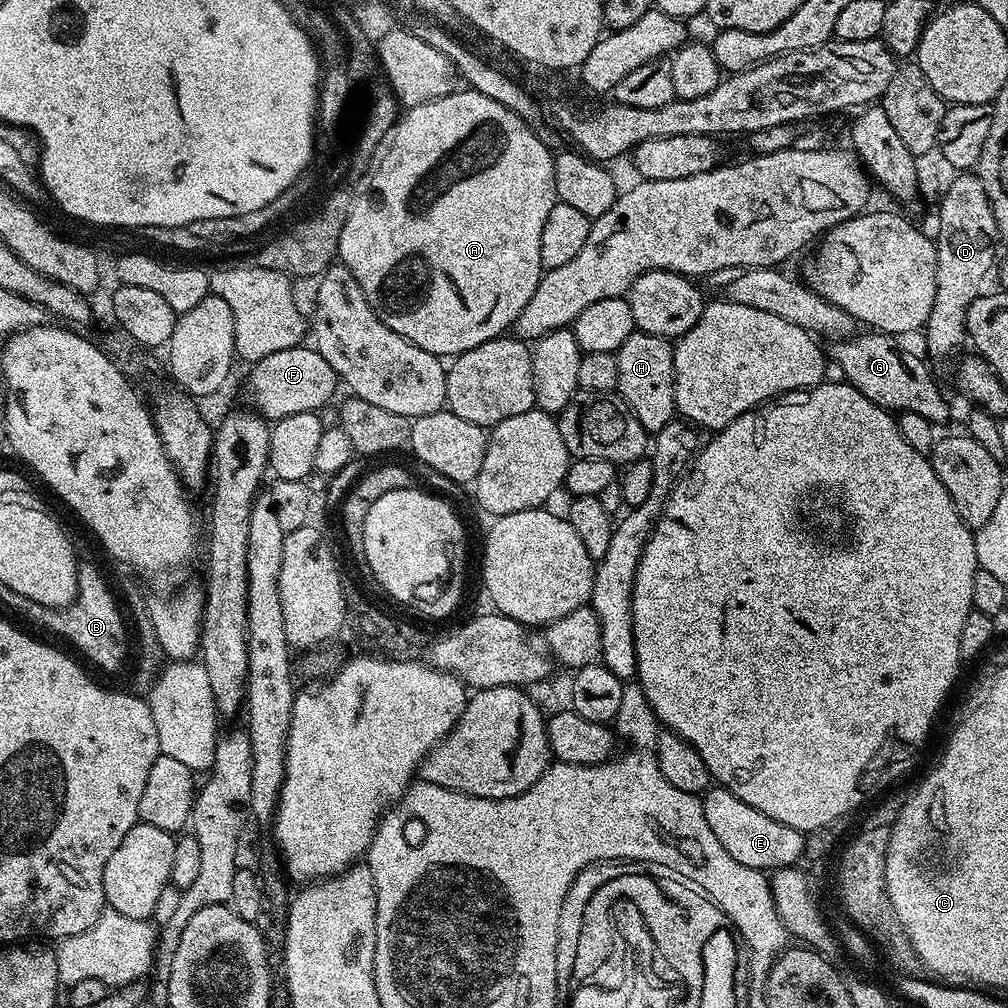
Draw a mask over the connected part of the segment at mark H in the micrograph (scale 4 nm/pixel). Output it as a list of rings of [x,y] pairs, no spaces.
[[[642,331],[630,333],[626,342],[617,350],[618,395],[628,403],[628,409],[642,422],[644,431],[655,434],[662,430],[677,415],[674,398],[674,354],[673,345],[665,337],[646,334]]]

